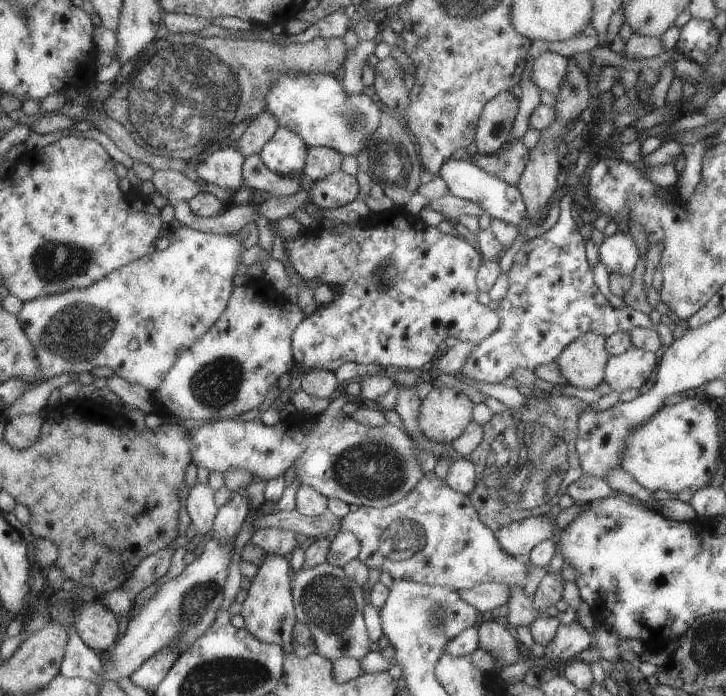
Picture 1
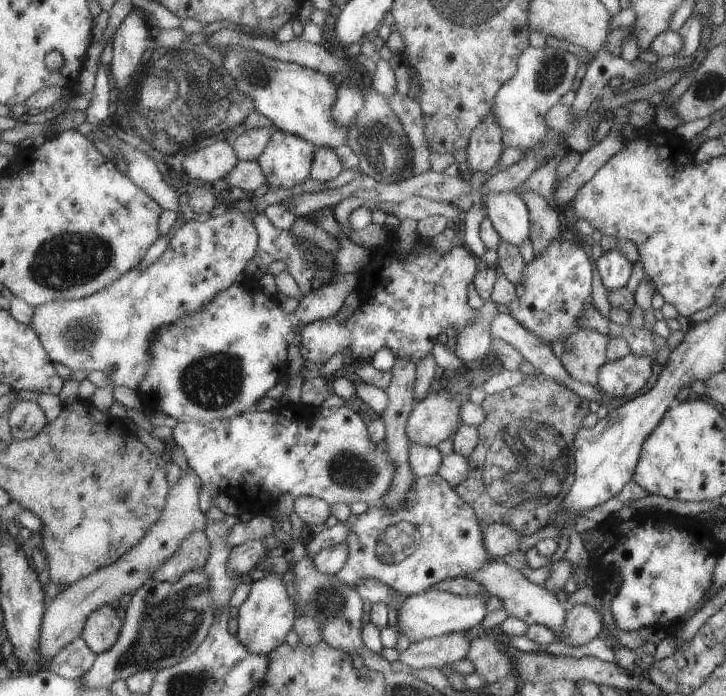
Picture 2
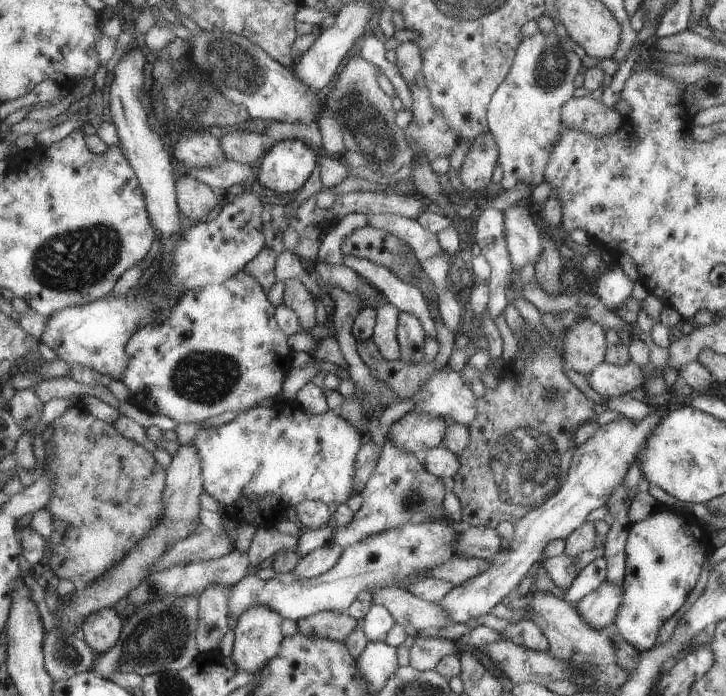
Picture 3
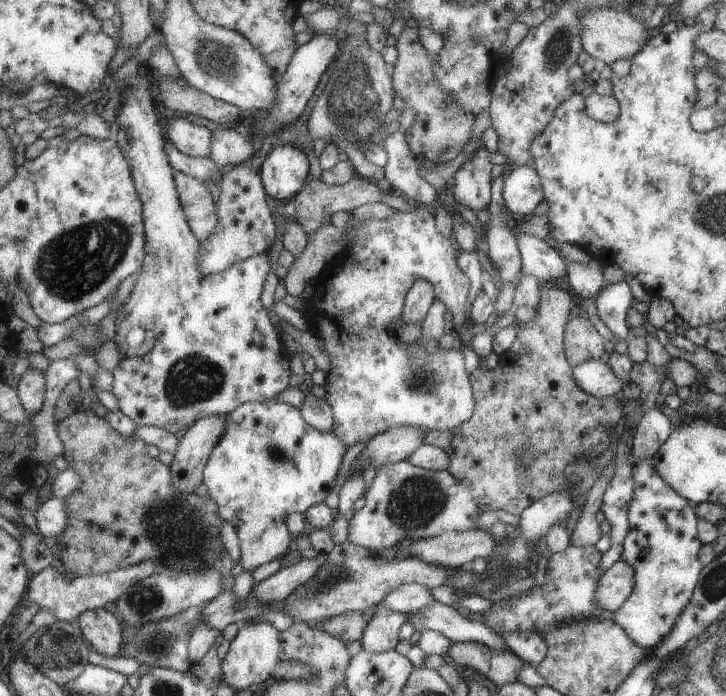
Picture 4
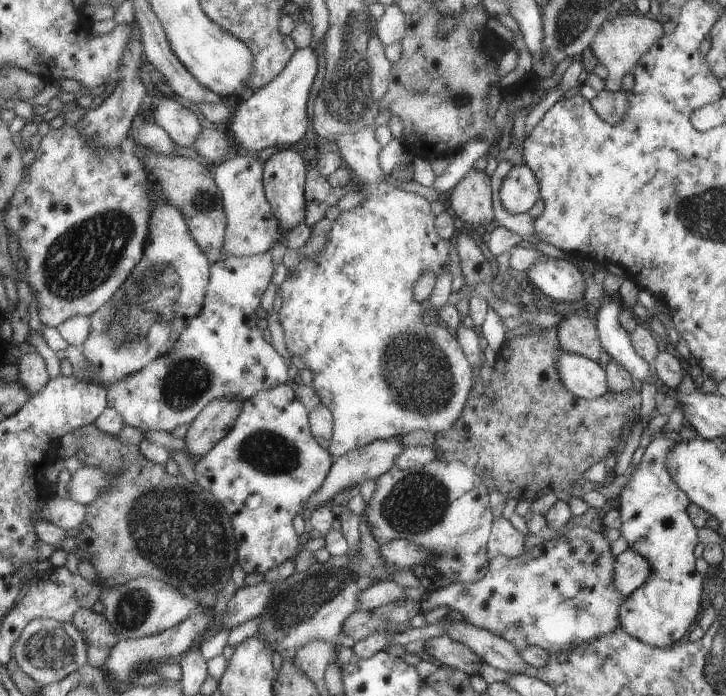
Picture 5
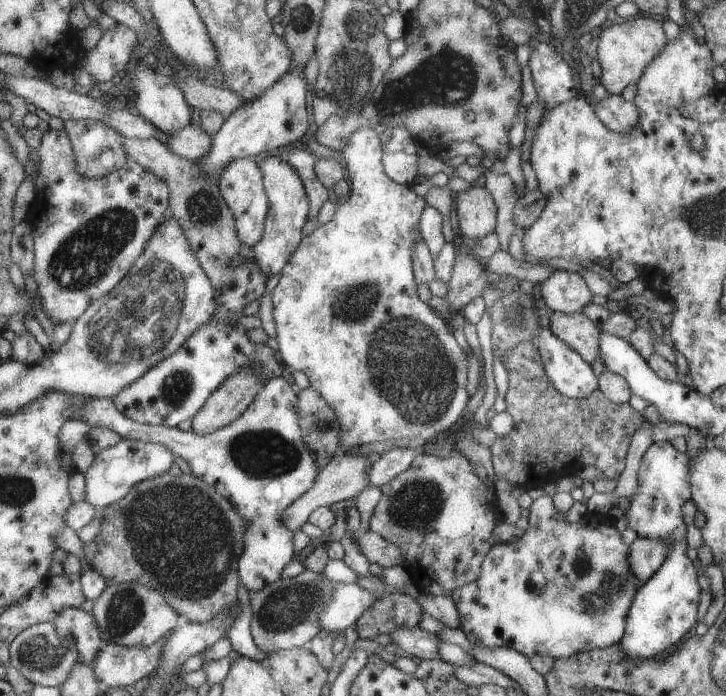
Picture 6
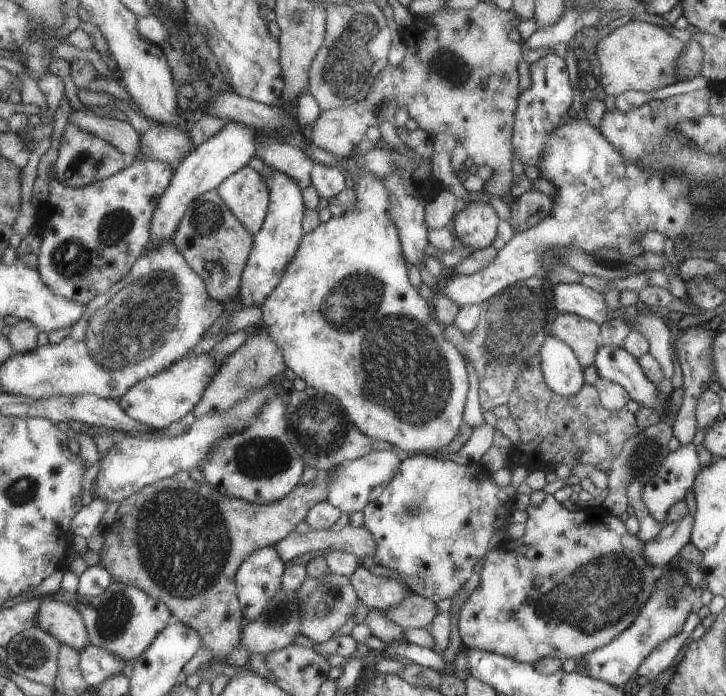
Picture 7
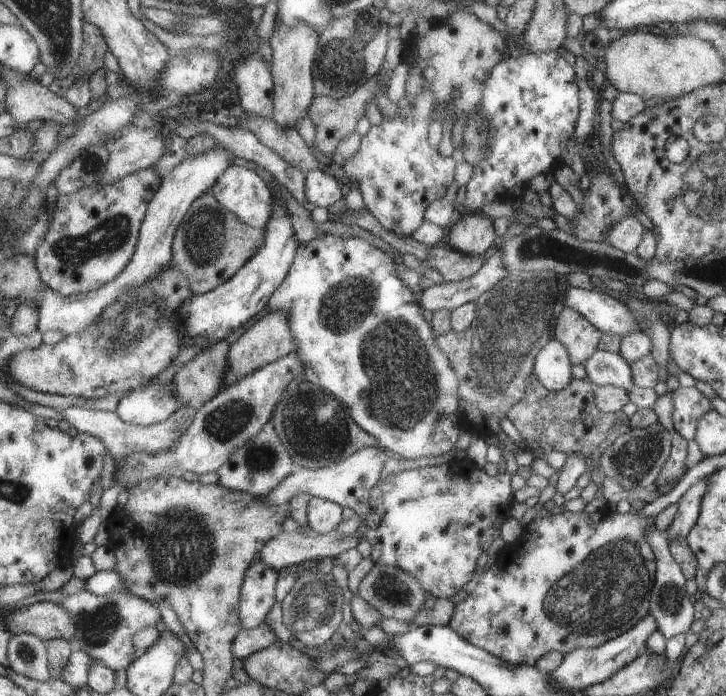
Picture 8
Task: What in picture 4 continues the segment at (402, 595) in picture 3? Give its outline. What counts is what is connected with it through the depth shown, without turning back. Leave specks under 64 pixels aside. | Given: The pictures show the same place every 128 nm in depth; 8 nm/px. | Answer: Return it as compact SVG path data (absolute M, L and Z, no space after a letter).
M440 601L406 613L410 616L407 622L414 626L414 630L436 631L450 638L454 642L478 642L494 648L496 652L509 650L504 638L497 632L492 632L488 626L477 620L463 618L457 610Z

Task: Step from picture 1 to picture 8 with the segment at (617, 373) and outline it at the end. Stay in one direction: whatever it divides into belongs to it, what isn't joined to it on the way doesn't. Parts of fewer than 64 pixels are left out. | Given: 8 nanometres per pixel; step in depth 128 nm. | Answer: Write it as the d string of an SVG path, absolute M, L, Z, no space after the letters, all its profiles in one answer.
M555 339L541 350L534 375L548 391L560 391L572 381L571 366L566 346Z

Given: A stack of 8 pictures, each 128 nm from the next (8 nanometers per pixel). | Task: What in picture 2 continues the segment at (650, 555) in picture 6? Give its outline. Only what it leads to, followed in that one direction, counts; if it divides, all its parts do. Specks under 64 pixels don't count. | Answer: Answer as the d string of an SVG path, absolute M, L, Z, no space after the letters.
M578 604L568 609L565 629L556 640L578 647L600 636L603 629L603 616L600 615L600 612L592 606Z

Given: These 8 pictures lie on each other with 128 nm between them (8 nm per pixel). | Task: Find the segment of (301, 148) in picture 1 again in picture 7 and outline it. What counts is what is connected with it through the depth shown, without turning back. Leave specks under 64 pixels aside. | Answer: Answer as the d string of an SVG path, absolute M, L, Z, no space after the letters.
M256 155L246 165L260 174L266 182L269 188L269 207L264 225L258 233L254 234L253 249L241 275L240 297L237 298L237 302L241 303L242 307L261 307L266 298L281 285L286 268L301 247L301 239L304 237L302 222L306 214L306 206L303 192L297 186L296 180L290 179L281 171L273 170Z

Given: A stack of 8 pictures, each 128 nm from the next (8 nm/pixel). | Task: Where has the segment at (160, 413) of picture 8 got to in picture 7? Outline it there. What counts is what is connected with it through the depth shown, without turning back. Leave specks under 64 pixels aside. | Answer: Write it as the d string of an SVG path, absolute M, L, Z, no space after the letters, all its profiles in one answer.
M190 352L184 359L171 365L162 373L150 376L131 387L118 402L129 418L136 419L145 426L154 429L165 428L180 418L185 417L198 406L212 382L218 374L222 363L218 363L213 355L193 356Z

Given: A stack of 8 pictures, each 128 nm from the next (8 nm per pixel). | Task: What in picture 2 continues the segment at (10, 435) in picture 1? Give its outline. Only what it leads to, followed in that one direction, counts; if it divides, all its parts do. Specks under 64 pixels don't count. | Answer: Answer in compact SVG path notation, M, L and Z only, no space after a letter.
M18 401L10 411L10 424L14 440L34 439L49 424L46 412L38 402Z

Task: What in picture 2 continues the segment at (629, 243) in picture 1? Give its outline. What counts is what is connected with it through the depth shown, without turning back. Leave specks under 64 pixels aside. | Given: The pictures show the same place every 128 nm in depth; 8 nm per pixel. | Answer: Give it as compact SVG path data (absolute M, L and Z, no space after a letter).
M618 248L604 252L596 262L598 273L602 277L602 284L608 292L627 286L633 264L624 257Z

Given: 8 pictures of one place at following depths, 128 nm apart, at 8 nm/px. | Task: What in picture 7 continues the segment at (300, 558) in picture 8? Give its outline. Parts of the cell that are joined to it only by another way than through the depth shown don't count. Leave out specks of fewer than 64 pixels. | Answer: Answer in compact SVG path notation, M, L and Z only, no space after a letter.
M347 525L338 531L312 530L307 534L293 532L274 546L280 552L284 564L310 552L340 550L363 558L366 555L373 556L376 549L373 535L363 525L358 528Z

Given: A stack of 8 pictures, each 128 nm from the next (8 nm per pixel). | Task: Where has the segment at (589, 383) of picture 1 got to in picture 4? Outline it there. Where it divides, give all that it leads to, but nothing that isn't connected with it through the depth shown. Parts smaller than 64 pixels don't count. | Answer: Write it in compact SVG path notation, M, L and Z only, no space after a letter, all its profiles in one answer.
M576 316L569 318L565 346L569 362L573 367L580 366L582 362L600 359L604 354L602 344L604 338L596 332L590 320Z

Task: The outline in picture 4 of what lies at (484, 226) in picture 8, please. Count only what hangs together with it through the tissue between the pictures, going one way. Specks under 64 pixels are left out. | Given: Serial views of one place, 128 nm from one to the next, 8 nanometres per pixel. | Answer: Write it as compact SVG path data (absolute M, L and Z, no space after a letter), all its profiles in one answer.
M485 146L476 150L455 173L455 182L452 187L456 205L462 204L480 215L482 215L482 208L487 208L491 203L490 168L492 168L492 164L488 158L490 158L490 154Z

